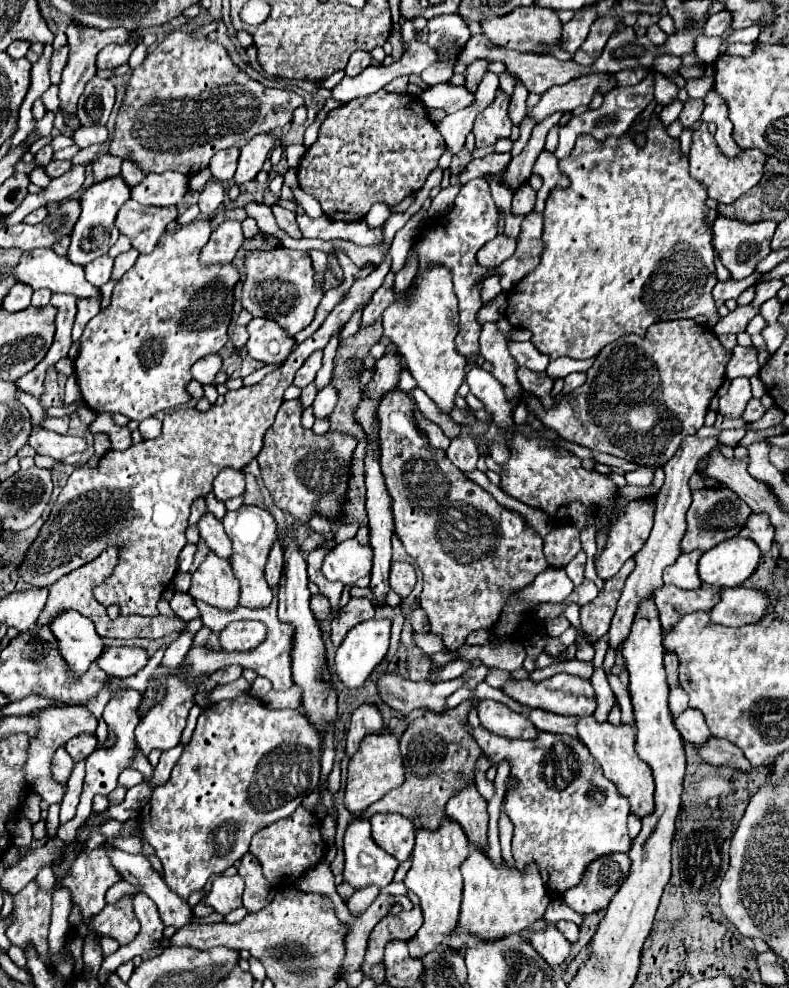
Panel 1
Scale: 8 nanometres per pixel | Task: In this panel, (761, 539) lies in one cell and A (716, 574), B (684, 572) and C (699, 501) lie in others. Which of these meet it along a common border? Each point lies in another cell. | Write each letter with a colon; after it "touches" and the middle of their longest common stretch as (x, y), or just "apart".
A: touches (753, 542)
B: apart
C: touches (744, 524)

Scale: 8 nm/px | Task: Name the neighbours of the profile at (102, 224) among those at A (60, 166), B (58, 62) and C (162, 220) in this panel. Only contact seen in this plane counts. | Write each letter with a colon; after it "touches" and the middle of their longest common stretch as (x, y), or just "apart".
A: apart
B: apart
C: touches (116, 216)

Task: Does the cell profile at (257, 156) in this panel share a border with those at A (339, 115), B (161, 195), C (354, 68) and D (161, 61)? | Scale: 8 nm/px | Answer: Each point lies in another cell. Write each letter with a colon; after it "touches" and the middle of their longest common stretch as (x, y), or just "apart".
A: apart
B: apart
C: apart
D: touches (254, 136)

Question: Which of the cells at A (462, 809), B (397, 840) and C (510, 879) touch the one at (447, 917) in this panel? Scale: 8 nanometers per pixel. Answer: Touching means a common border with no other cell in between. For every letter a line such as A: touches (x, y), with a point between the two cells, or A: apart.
A: touches (460, 827)
B: touches (414, 841)
C: touches (461, 894)

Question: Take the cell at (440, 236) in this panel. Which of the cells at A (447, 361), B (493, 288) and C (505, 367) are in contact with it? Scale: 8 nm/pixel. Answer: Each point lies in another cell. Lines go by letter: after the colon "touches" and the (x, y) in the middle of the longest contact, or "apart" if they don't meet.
A: touches (457, 305)
B: touches (481, 288)
C: touches (478, 340)

